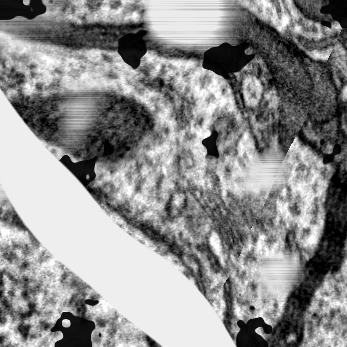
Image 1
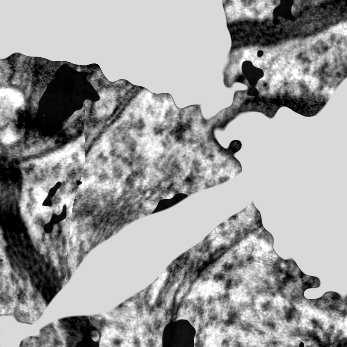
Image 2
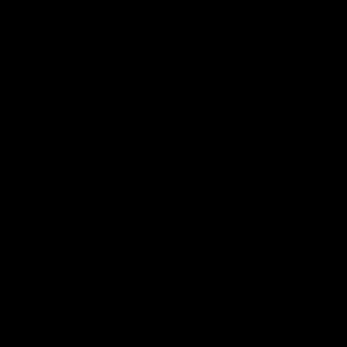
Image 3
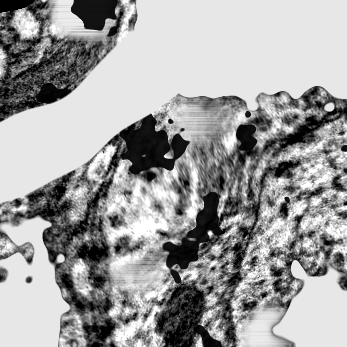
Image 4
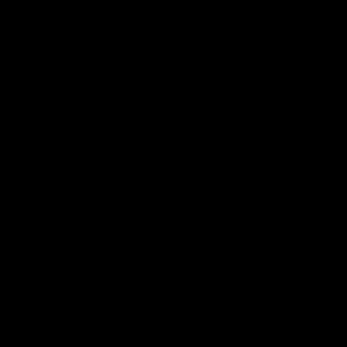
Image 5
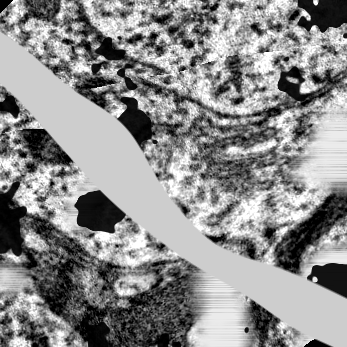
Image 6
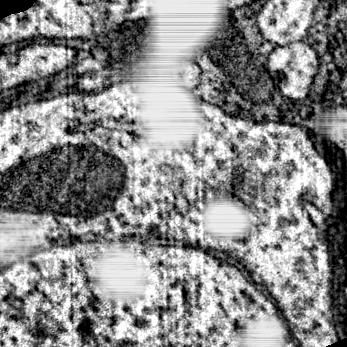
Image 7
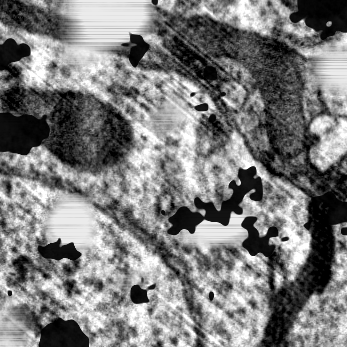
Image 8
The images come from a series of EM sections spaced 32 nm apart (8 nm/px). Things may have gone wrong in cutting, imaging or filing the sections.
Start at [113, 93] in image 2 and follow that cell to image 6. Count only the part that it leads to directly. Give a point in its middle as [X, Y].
[126, 285]

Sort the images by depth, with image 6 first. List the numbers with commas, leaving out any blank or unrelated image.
6, 4, 2, 1, 8, 7

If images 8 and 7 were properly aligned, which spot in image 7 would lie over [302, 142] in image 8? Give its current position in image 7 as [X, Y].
[270, 83]

